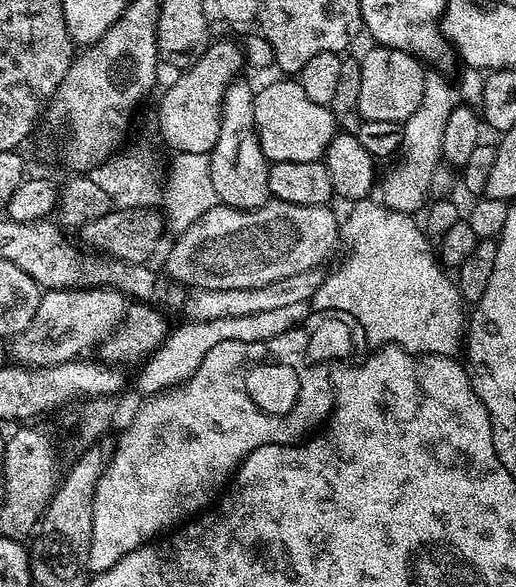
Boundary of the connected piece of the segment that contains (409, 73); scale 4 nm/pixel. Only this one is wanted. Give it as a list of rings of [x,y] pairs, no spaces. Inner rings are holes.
[[[375,45],[360,58],[362,68],[361,95],[358,98],[359,114],[362,120],[390,120],[404,123],[418,108],[424,88],[426,70],[415,55]]]

